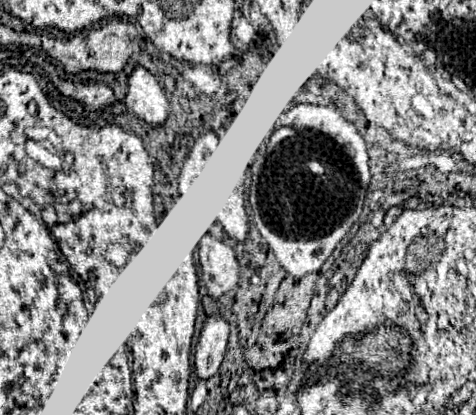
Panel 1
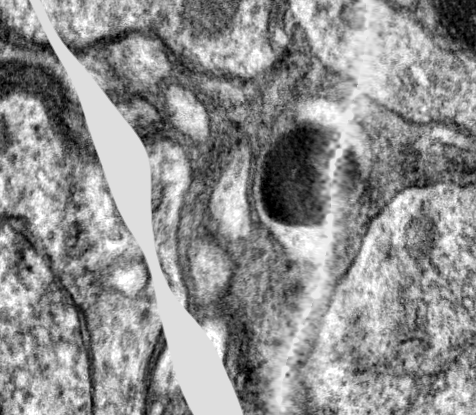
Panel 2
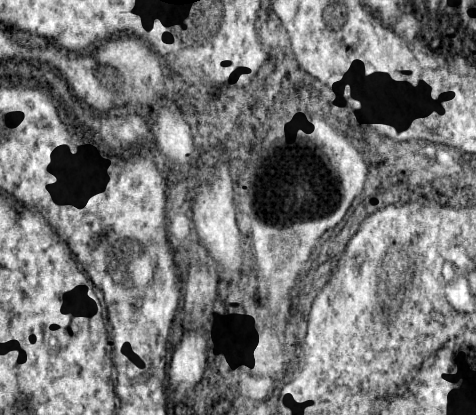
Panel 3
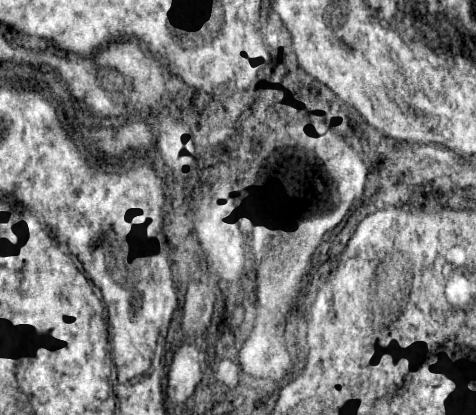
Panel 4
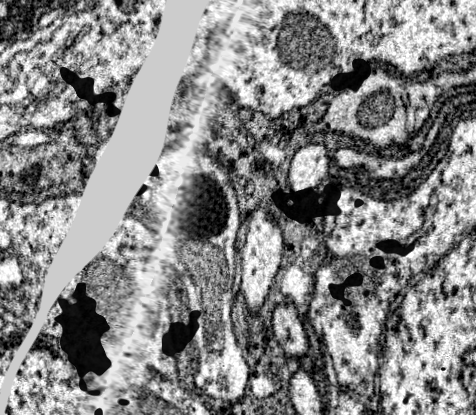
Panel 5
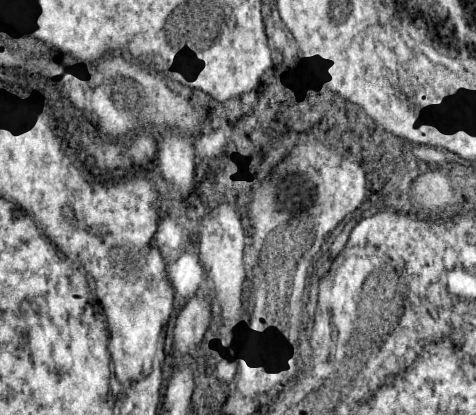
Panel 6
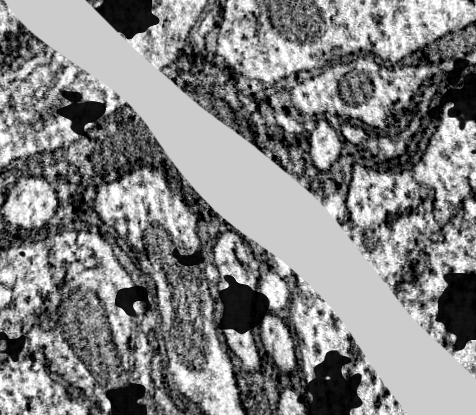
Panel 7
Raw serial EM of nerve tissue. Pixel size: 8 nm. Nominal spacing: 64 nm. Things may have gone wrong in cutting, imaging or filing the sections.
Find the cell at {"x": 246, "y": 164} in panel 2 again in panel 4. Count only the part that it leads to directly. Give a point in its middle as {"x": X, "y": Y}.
{"x": 216, "y": 224}

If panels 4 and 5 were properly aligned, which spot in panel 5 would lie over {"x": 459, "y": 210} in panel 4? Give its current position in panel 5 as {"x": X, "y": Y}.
{"x": 2, "y": 194}

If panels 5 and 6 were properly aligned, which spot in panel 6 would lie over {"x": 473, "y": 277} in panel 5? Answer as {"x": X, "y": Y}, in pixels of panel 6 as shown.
{"x": 19, "y": 259}

